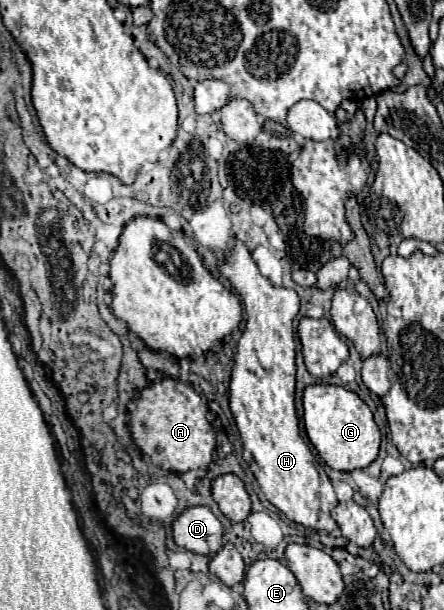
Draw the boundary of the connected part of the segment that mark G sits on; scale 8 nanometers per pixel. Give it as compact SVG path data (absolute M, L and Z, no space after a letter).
M325 383L307 385L303 391L303 423L311 445L317 449L319 457L335 471L363 469L373 459L377 459L381 433L373 421L373 413L357 393L345 387Z

